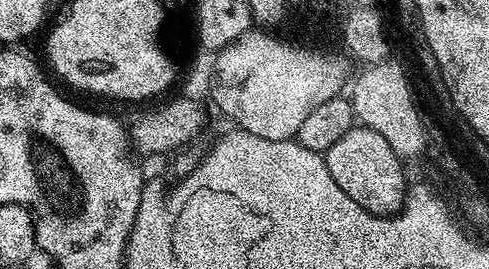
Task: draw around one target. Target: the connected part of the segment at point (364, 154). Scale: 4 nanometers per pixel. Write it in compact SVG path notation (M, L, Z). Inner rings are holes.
M365 127L350 128L346 134L336 140L324 156L328 172L332 174L332 179L336 179L340 191L344 191L348 199L360 203L364 211L377 217L392 217L401 212L402 205L406 202L408 180L406 181L406 173L402 170L404 168L402 158L396 155L396 151L392 151L392 147L388 147L388 139L384 139L384 135L376 135L376 131Z

